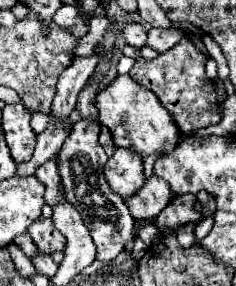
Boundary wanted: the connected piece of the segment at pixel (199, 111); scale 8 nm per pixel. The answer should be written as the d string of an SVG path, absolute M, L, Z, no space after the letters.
M182 39L174 45L174 49L158 55L156 59L138 59L130 71L130 77L154 91L160 103L170 111L174 121L178 123L184 135L192 135L204 127L216 125L220 121L220 109L216 105L214 83L204 73L206 57L198 51L198 47L190 39Z

